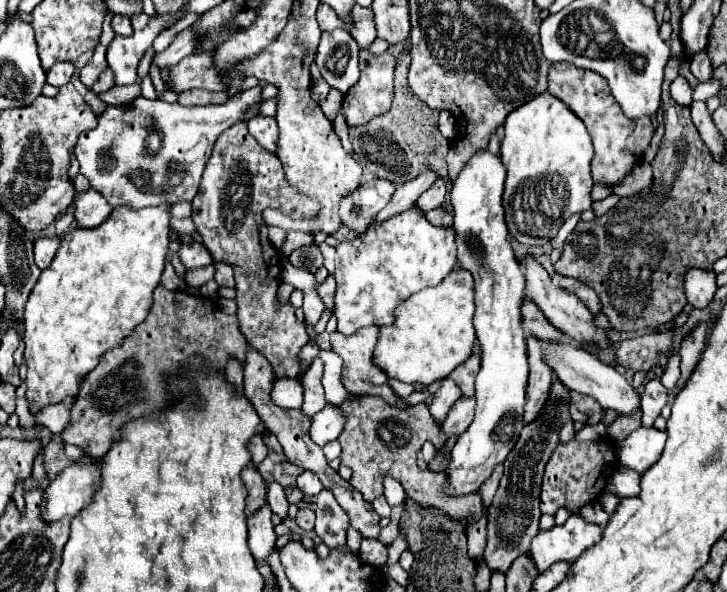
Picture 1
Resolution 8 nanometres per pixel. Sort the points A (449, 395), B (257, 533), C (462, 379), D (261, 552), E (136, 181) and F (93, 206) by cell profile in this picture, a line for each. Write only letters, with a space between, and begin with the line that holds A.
A
B D
C
E
F

